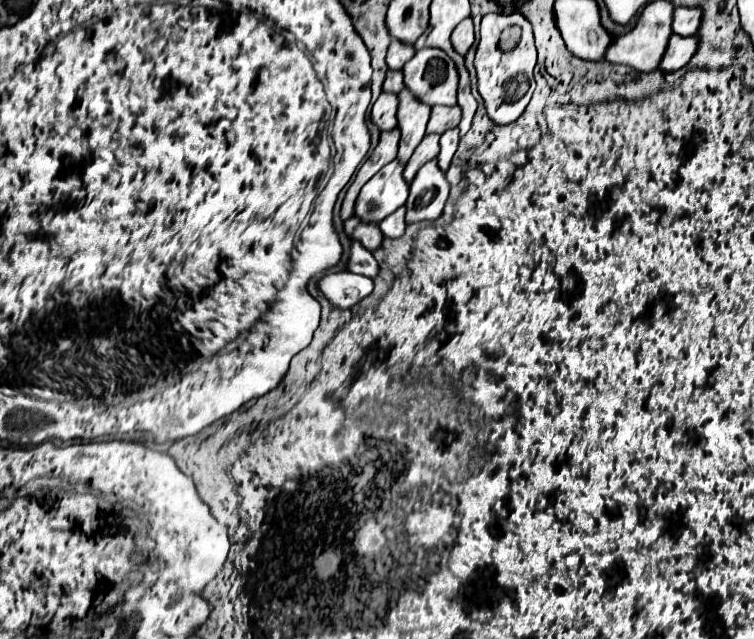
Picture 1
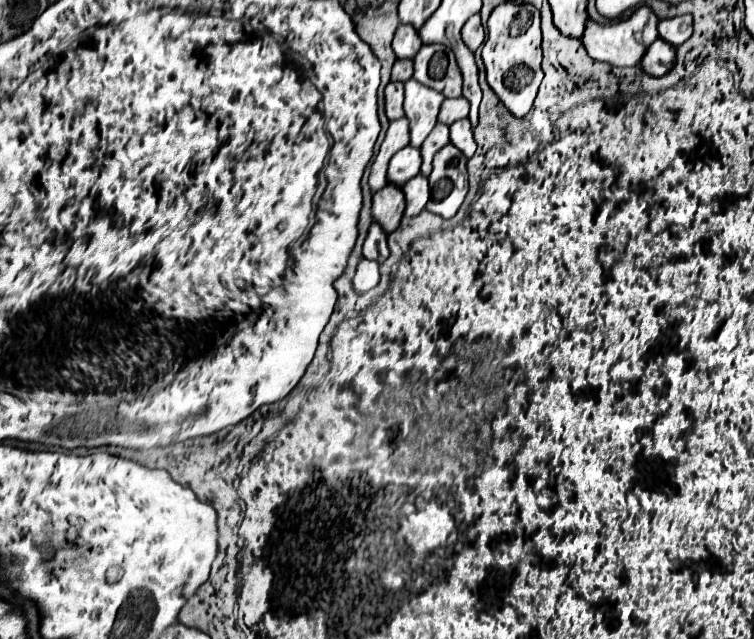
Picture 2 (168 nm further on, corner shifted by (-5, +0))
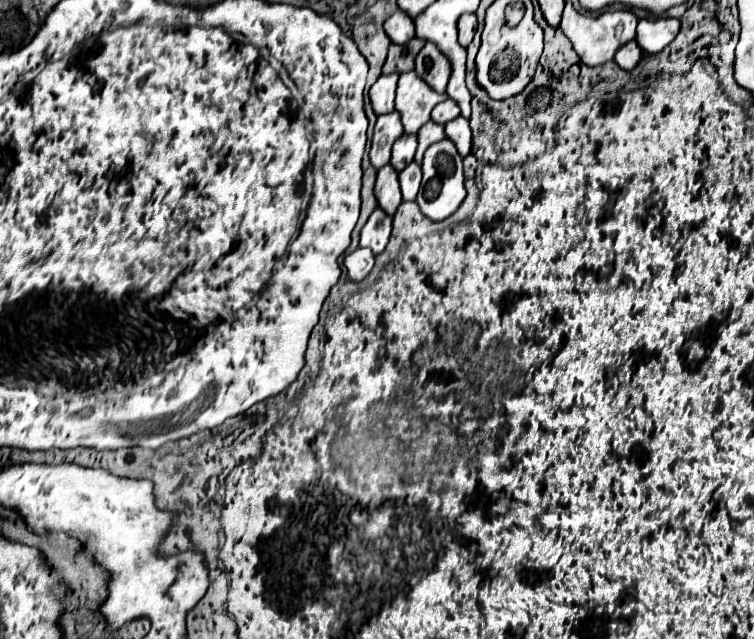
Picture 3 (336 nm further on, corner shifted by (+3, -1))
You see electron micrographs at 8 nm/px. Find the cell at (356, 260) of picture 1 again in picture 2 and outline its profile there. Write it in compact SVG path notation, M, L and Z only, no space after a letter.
M372 224L368 230L368 236L364 240L364 258L374 260L382 264L388 258L388 244L386 244L386 234L380 230L378 224Z

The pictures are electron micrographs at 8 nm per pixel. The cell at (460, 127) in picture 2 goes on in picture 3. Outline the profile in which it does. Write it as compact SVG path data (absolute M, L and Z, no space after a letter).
M456 117L454 121L446 123L446 137L456 145L458 153L462 157L466 157L470 153L472 147L472 133L470 133L470 125L464 117Z

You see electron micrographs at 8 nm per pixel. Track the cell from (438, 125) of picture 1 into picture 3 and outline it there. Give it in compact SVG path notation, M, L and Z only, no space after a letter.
M446 99L446 101L442 101L442 103L438 103L438 105L434 107L432 121L434 121L434 123L440 123L440 125L446 125L448 121L456 119L458 115L460 115L460 107L456 105L456 101Z

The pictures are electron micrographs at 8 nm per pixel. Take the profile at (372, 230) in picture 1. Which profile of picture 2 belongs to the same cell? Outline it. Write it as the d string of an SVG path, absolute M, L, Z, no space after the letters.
M388 184L372 196L372 222L382 224L386 234L394 232L402 220L404 212L404 194L400 188Z

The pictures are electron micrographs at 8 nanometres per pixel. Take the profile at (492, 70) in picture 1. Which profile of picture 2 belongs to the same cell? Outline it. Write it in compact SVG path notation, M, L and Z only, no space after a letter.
M510 2L494 8L494 12L488 18L488 38L482 48L482 60L486 66L488 84L496 92L496 96L502 100L502 104L510 110L510 114L516 118L524 118L530 112L538 86L544 78L542 68L540 68L542 48L540 48L540 14L538 14L538 10L534 6L524 6L528 12L532 12L532 26L522 36L512 38L508 34L508 28L510 28L512 20L516 18L516 14L520 12L520 8L522 6L514 6Z

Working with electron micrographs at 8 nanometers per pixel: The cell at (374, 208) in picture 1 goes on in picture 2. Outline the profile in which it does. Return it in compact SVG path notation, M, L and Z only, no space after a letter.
M410 146L402 148L390 160L386 182L388 184L398 184L398 188L402 188L408 180L418 176L420 164L422 164L422 158L420 158L420 150L418 148L410 148Z

